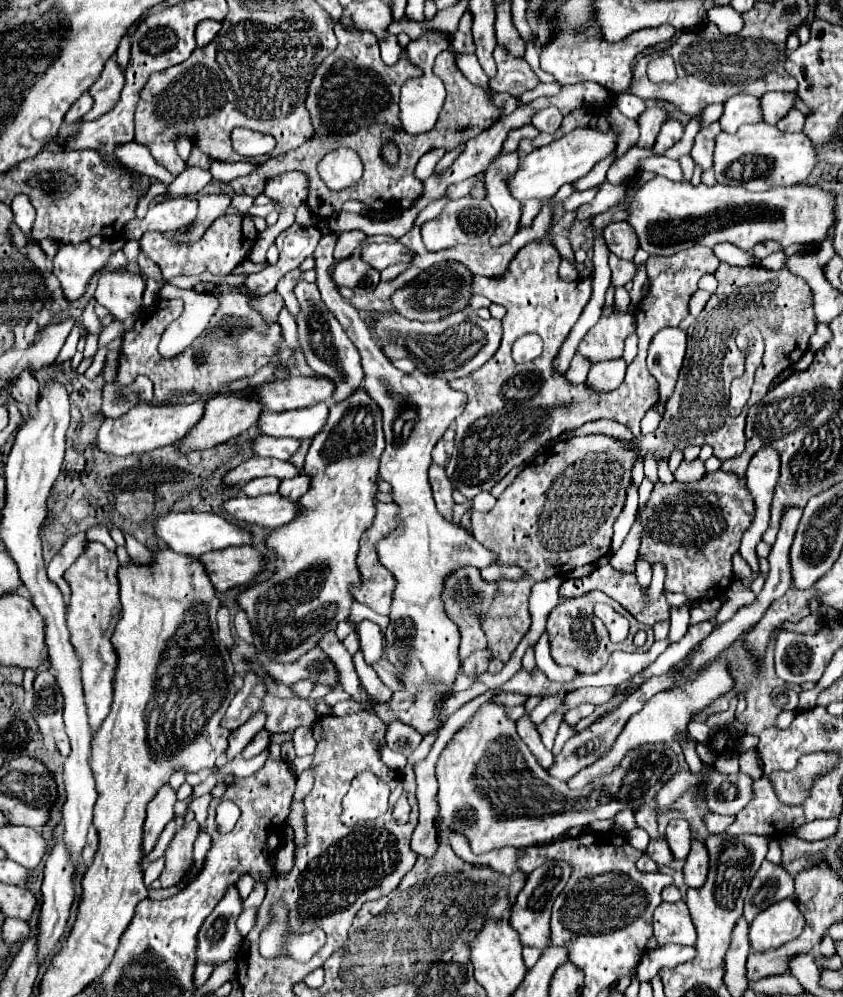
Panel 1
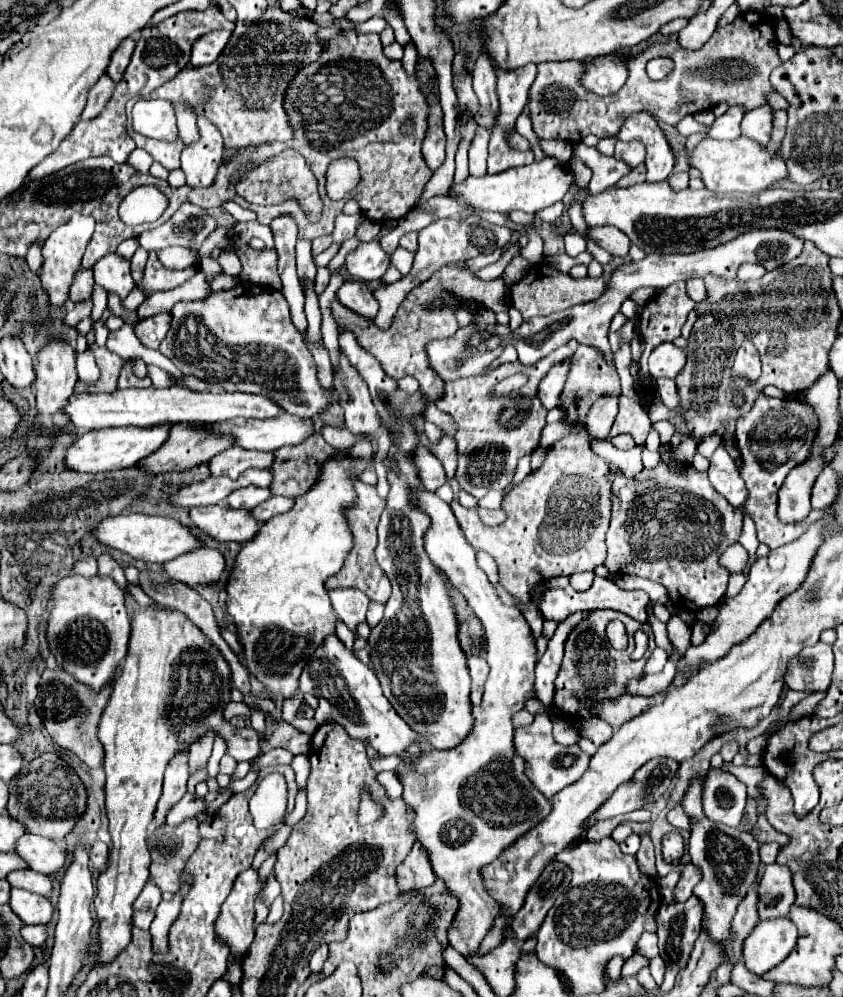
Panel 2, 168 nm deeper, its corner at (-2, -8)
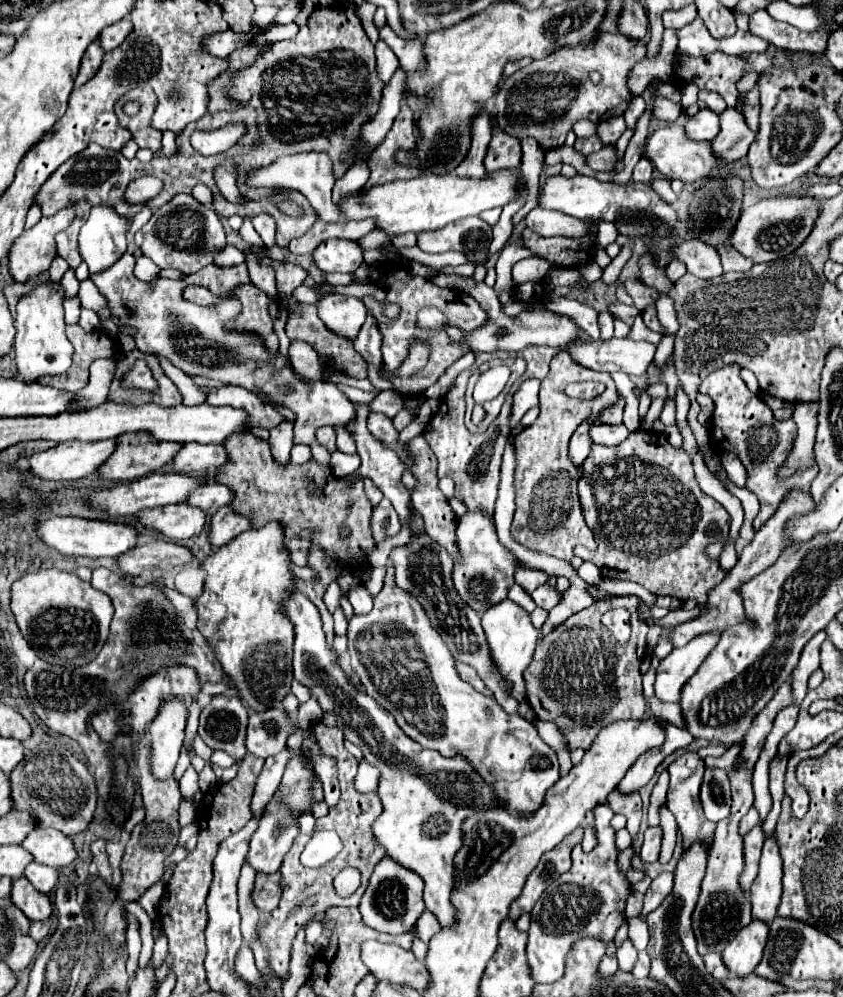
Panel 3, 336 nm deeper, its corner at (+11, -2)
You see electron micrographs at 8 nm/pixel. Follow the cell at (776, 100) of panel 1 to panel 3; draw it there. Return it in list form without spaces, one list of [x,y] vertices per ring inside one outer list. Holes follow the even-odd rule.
[[[725,109],[719,121],[721,121],[721,129],[709,141],[713,147],[713,153],[719,159],[725,159],[725,163],[743,159],[749,151],[749,145],[755,139],[755,133],[747,127],[741,111],[737,109]]]

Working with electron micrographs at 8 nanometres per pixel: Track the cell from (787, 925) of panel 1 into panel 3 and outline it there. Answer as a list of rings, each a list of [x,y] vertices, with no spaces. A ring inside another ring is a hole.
[[[757,919],[743,927],[721,953],[725,967],[737,977],[747,977],[749,973],[753,973],[753,969],[761,961],[767,935],[769,935],[767,923]]]

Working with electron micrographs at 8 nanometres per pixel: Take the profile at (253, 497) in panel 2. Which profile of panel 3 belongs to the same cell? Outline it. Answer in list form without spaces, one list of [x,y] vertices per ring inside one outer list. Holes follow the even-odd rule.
[[[207,483],[205,487],[197,487],[197,491],[193,491],[193,495],[189,495],[187,501],[193,507],[215,513],[219,507],[227,505],[231,499],[233,499],[233,493],[225,485]]]

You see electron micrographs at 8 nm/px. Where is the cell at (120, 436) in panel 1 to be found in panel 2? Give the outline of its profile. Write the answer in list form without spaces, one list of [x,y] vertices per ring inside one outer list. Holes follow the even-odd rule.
[[[154,425],[146,429],[94,429],[84,433],[66,453],[66,465],[72,471],[80,473],[102,473],[102,471],[116,471],[134,467],[138,461],[154,453],[168,437],[172,425]]]

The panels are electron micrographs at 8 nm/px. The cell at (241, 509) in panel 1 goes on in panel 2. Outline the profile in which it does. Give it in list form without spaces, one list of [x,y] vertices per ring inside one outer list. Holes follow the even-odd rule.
[[[228,505],[194,507],[190,509],[190,517],[198,529],[202,529],[218,541],[246,543],[252,541],[254,533],[258,533],[258,529],[262,527],[262,523],[254,521],[252,511],[230,509]]]

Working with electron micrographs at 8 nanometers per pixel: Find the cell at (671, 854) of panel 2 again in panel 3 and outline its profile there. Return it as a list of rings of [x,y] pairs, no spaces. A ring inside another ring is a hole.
[[[649,827],[645,831],[645,841],[641,845],[639,857],[645,863],[655,863],[659,859],[659,849],[661,849],[661,827]]]

